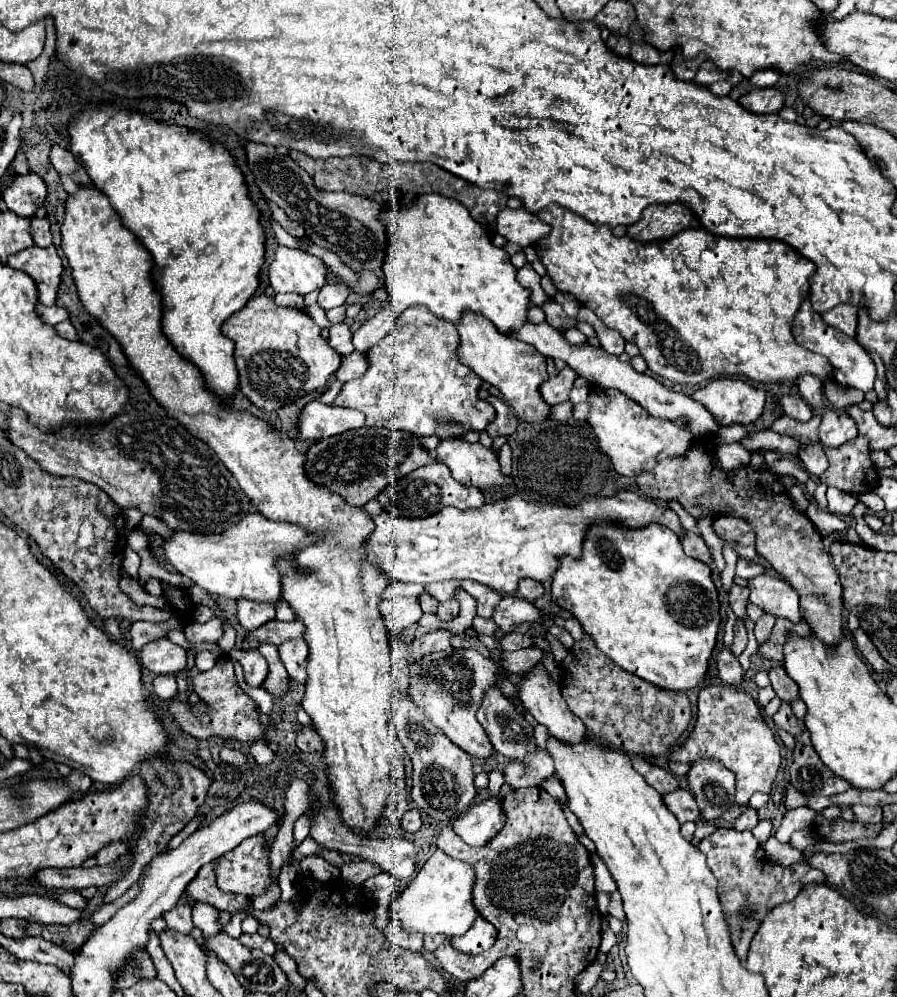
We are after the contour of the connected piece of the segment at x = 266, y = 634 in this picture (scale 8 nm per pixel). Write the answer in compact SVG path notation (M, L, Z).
M272 620L266 622L264 626L258 626L256 630L250 630L250 636L258 640L260 644L282 644L288 638L300 638L304 632L302 622L282 622L282 620Z

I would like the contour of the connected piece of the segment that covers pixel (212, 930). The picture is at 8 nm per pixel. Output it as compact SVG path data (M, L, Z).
M196 902L192 908L192 920L194 926L202 930L202 938L210 938L212 934L220 934L222 928L218 924L220 912L214 906L208 906L204 902Z

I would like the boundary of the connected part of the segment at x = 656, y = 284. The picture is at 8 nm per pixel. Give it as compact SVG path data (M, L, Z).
M550 204L538 216L540 216L540 220L544 220L546 224L552 226L552 232L546 238L536 242L536 252L542 260L542 264L546 266L548 276L554 280L556 288L572 294L582 306L590 308L608 328L618 330L626 342L636 344L640 350L640 356L646 360L650 372L662 376L662 378L668 378L670 382L676 382L676 384L702 384L714 376L738 376L738 374L744 374L756 382L766 382L766 384L796 382L804 374L812 374L812 376L820 378L822 382L834 380L832 366L828 366L828 360L820 354L814 354L814 352L798 346L798 342L792 338L792 322L794 322L802 302L808 298L810 278L812 278L812 274L816 274L816 266L810 260L806 260L802 254L798 254L794 248L786 246L784 242L756 240L756 238L724 238L724 236L710 234L704 228L690 228L690 230L682 230L680 234L676 234L668 240L642 244L642 242L634 242L628 236L616 238L616 236L612 236L608 226L596 226L596 224L588 222L586 218L582 218L582 216L562 208L558 204Z

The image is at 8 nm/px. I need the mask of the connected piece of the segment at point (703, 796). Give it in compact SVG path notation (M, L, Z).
M718 760L694 762L688 772L690 790L694 790L700 816L718 820L734 808L734 774Z

